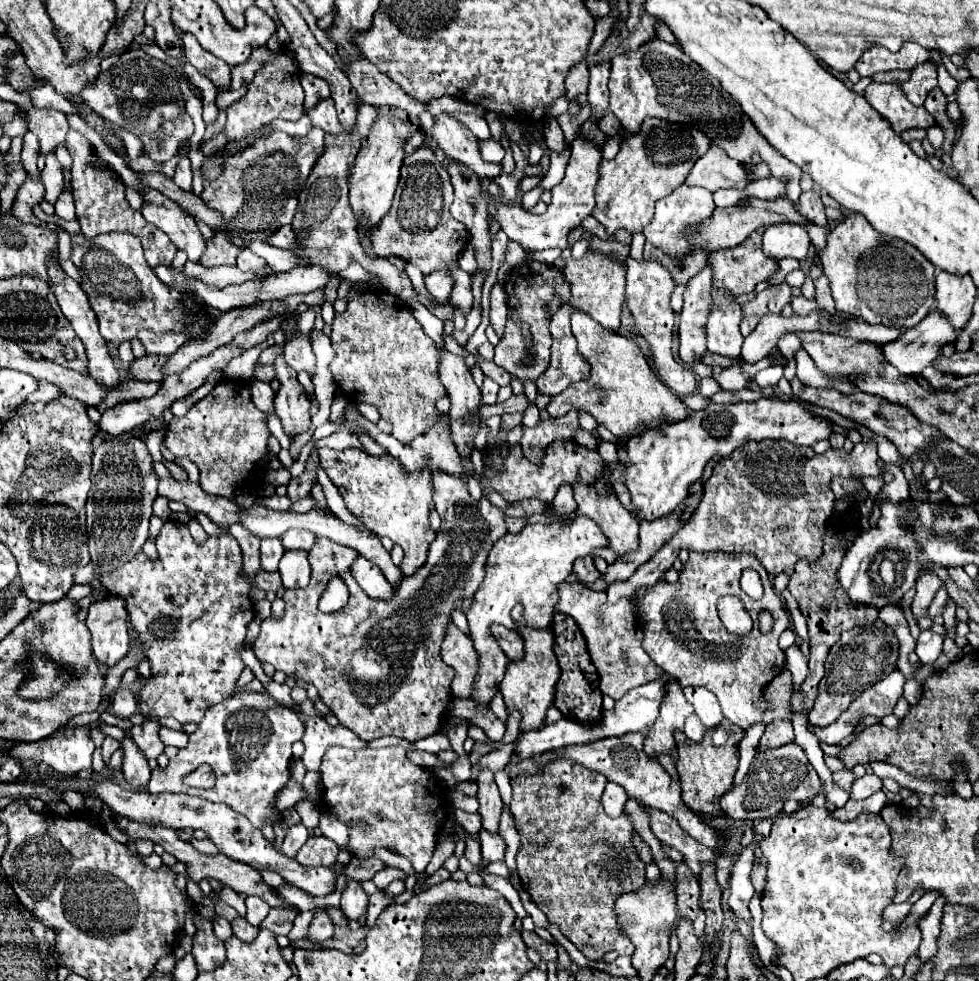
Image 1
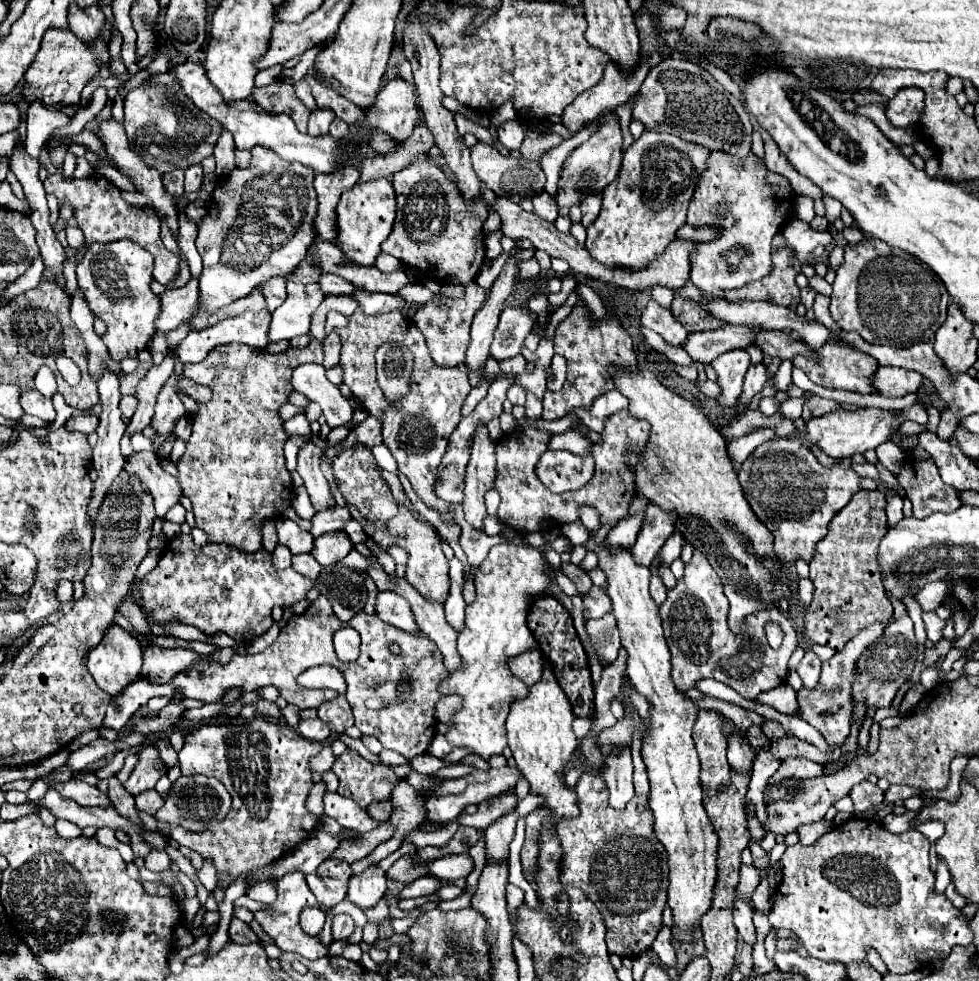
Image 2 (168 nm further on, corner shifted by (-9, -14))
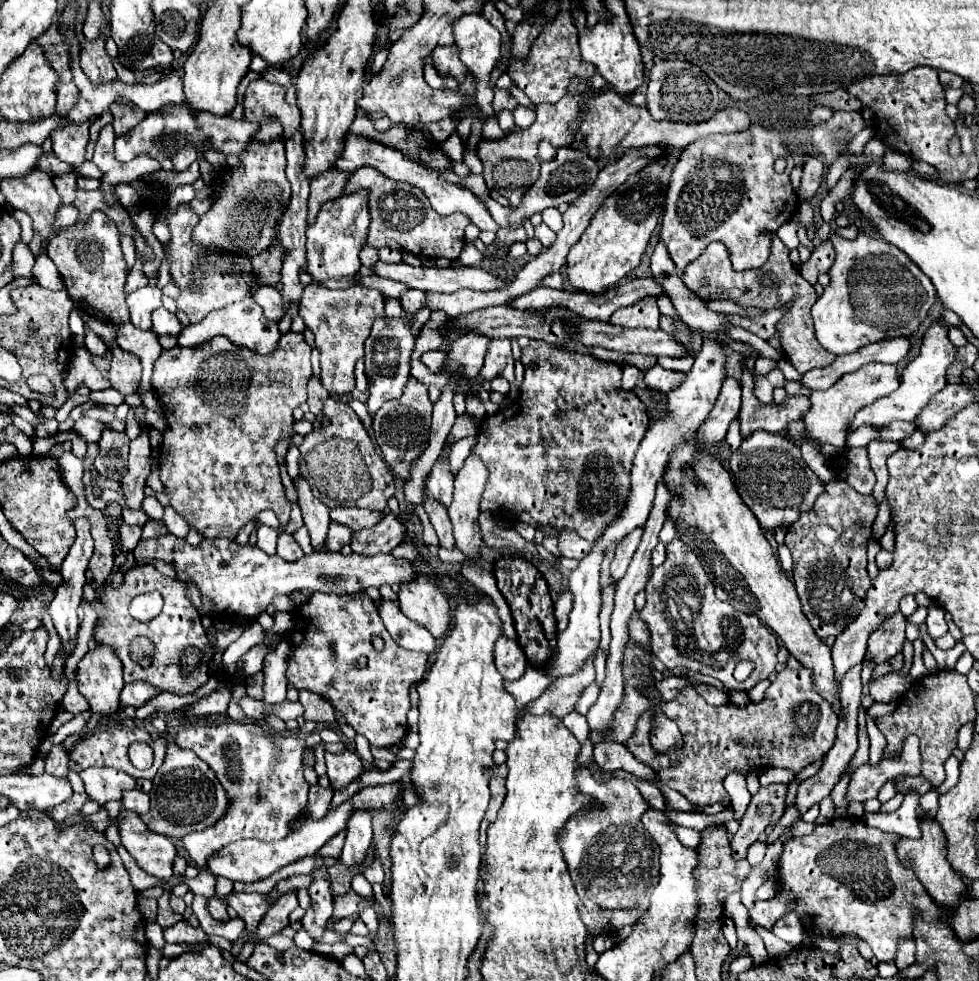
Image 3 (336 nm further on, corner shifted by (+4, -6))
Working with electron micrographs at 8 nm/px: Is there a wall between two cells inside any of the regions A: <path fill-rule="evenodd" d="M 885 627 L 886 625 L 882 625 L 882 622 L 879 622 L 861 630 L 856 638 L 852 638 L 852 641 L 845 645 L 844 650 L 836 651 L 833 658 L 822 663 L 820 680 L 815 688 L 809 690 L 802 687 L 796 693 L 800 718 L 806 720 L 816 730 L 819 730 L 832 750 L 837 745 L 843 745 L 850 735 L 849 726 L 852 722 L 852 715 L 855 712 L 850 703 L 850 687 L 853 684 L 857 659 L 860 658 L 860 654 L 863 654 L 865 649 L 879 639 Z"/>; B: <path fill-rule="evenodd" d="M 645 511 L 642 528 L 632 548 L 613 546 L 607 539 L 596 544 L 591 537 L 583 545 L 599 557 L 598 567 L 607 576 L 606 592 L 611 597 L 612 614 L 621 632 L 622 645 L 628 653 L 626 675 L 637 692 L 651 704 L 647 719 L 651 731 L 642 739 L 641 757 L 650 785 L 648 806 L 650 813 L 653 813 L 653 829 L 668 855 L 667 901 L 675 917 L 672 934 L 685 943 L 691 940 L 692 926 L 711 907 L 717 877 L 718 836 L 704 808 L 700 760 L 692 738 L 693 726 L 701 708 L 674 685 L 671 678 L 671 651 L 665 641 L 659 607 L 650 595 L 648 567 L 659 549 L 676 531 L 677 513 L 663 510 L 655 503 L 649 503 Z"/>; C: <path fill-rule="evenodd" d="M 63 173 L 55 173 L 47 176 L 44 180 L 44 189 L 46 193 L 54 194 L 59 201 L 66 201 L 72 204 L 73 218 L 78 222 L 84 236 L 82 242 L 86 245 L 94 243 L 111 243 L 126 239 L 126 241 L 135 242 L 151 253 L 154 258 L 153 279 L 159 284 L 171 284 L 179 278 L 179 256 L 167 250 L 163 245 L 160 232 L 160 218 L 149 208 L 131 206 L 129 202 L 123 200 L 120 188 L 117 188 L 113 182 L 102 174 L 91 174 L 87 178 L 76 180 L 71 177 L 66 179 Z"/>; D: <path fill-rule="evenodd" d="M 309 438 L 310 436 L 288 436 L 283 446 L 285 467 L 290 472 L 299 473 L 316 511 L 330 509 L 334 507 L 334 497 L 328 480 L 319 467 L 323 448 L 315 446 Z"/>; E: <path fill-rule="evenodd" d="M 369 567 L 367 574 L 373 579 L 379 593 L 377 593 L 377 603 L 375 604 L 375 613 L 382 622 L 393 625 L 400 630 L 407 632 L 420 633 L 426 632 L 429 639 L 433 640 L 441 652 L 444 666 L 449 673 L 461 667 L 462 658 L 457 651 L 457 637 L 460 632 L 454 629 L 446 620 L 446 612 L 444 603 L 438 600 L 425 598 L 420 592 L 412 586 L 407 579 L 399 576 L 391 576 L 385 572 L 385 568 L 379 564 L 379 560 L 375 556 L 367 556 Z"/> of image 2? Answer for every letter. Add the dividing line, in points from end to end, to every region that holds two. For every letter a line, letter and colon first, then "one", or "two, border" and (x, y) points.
A: one
B: two, border (632, 548), (631, 553), (634, 559), (638, 563), (648, 566)
C: one
D: two, border (309, 440), (297, 452), (296, 470)
E: two, border (379, 591), (388, 590), (403, 597), (409, 605), (414, 621), (420, 631)

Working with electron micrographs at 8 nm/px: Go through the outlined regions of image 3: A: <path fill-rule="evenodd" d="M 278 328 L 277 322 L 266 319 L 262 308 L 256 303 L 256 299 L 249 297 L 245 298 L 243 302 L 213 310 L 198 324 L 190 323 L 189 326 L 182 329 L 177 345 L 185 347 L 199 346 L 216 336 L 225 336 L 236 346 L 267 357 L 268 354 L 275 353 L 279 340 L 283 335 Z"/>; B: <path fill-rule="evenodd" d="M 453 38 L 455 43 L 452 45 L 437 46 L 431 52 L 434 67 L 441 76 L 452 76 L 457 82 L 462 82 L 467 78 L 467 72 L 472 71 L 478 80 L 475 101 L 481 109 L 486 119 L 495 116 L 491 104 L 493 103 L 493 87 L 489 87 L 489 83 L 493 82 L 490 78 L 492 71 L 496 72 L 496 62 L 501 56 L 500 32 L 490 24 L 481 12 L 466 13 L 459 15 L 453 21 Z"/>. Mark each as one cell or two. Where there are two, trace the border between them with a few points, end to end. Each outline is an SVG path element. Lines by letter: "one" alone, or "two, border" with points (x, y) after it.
A: one
B: two, border (455, 43), (459, 60), (469, 70)

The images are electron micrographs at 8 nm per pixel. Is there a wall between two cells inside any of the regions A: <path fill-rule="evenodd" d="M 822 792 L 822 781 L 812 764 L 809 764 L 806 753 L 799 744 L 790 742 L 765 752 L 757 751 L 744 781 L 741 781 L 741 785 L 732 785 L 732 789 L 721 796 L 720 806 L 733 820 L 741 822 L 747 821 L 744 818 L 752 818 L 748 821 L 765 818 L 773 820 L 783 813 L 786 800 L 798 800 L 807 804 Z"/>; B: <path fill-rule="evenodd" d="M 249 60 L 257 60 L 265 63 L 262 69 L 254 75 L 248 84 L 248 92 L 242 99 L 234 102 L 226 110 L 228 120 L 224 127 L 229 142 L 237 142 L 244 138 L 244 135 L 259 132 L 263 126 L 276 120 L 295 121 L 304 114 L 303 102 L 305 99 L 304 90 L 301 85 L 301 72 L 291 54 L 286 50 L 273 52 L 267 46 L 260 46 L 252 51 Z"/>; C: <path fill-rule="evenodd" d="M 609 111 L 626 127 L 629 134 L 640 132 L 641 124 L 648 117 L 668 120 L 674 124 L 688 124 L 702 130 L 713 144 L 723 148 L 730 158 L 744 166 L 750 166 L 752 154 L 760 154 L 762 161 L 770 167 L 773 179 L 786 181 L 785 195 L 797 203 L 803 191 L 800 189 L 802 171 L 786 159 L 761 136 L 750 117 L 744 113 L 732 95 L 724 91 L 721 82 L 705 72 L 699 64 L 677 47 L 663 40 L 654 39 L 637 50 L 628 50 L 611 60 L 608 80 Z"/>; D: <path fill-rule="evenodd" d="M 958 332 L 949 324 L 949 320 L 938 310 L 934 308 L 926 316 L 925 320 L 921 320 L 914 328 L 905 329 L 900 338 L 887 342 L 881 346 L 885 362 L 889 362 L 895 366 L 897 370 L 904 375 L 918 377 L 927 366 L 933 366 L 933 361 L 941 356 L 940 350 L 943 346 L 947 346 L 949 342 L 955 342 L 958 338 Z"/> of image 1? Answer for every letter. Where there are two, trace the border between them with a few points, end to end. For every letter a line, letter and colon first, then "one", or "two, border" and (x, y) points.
A: one
B: one
C: one
D: one

